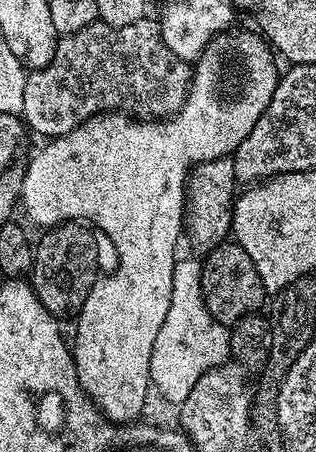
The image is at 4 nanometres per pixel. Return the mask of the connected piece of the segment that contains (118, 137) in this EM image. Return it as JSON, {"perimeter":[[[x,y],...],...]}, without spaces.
{"perimeter":[[[232,30],[230,34],[216,35],[207,44],[207,48],[203,50],[203,54],[198,60],[197,66],[199,68],[197,66],[194,68],[191,76],[191,88],[187,90],[187,100],[183,102],[183,108],[180,111],[176,111],[174,115],[162,121],[141,119],[126,113],[94,115],[89,117],[89,121],[77,125],[77,129],[73,129],[64,135],[56,135],[50,141],[44,142],[47,144],[32,157],[31,164],[26,164],[23,173],[21,211],[24,211],[39,226],[39,229],[50,229],[68,221],[96,223],[107,234],[108,241],[115,246],[115,255],[119,258],[119,264],[116,265],[115,272],[112,275],[105,276],[106,274],[104,274],[102,277],[96,278],[89,297],[85,297],[83,312],[78,315],[77,322],[74,324],[74,326],[76,325],[75,343],[73,339],[75,368],[77,369],[77,377],[81,381],[81,389],[85,389],[85,393],[91,398],[91,402],[94,403],[96,409],[111,423],[122,425],[136,422],[142,416],[139,414],[142,413],[143,406],[147,403],[147,390],[150,392],[153,387],[150,375],[150,358],[153,357],[153,345],[157,338],[157,333],[161,330],[161,325],[164,324],[165,315],[169,310],[169,297],[173,293],[173,269],[177,258],[175,246],[179,243],[179,235],[181,239],[185,231],[185,196],[189,176],[193,168],[198,164],[214,164],[215,159],[223,159],[226,155],[227,158],[234,156],[235,151],[241,145],[241,141],[245,141],[245,137],[249,137],[249,133],[253,133],[253,125],[257,125],[261,113],[265,113],[265,109],[275,92],[275,86],[279,84],[281,78],[280,68],[275,68],[276,56],[273,54],[273,48],[266,38],[254,30],[252,30],[253,32],[234,31]]]}

